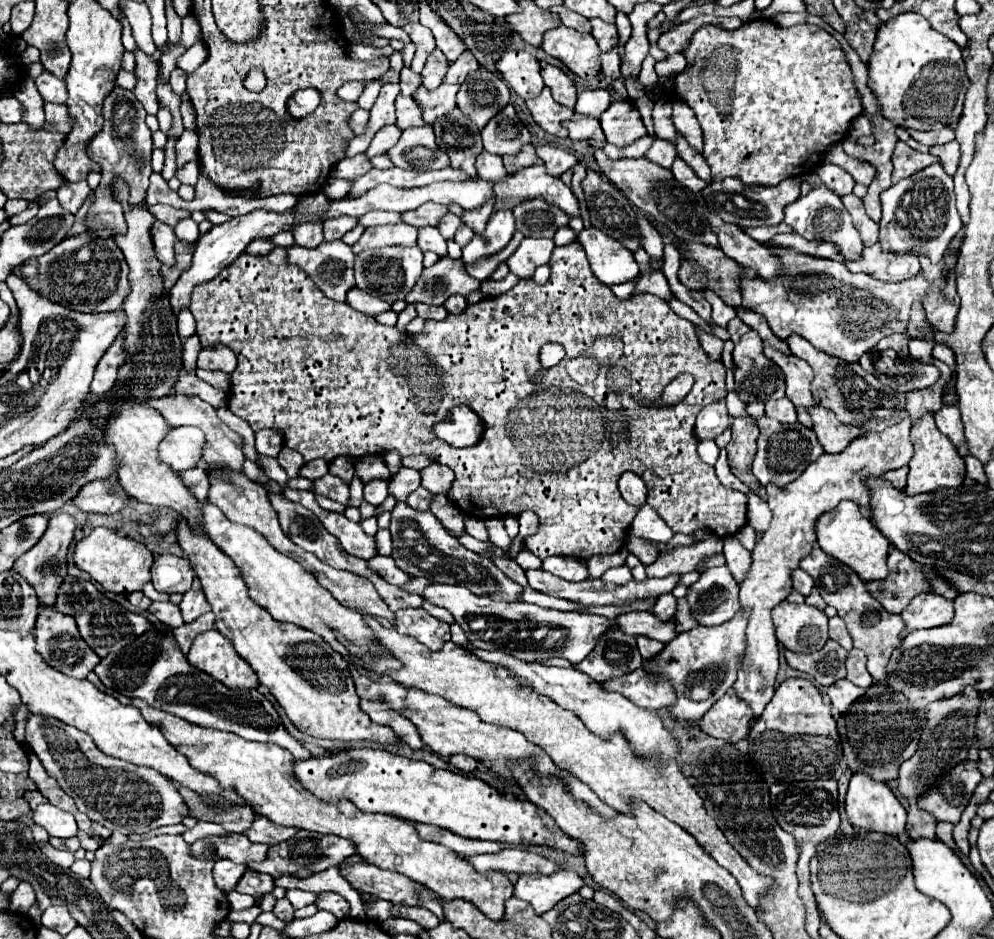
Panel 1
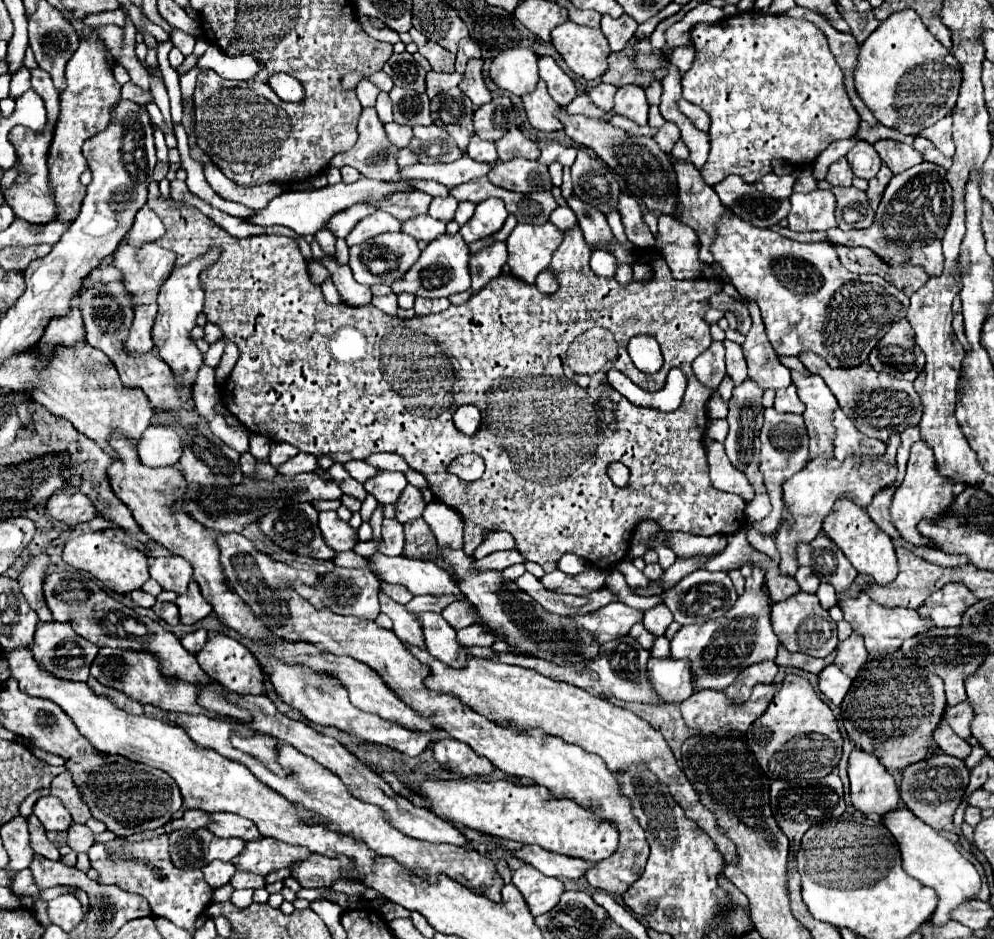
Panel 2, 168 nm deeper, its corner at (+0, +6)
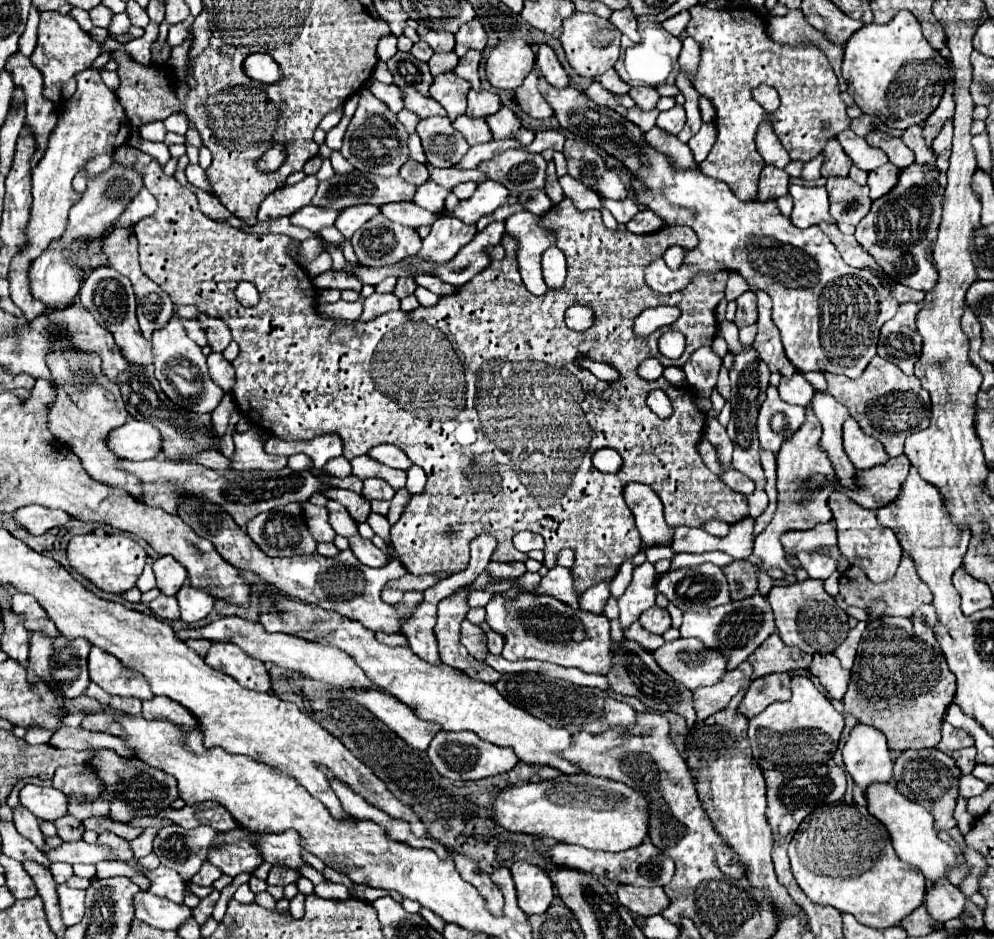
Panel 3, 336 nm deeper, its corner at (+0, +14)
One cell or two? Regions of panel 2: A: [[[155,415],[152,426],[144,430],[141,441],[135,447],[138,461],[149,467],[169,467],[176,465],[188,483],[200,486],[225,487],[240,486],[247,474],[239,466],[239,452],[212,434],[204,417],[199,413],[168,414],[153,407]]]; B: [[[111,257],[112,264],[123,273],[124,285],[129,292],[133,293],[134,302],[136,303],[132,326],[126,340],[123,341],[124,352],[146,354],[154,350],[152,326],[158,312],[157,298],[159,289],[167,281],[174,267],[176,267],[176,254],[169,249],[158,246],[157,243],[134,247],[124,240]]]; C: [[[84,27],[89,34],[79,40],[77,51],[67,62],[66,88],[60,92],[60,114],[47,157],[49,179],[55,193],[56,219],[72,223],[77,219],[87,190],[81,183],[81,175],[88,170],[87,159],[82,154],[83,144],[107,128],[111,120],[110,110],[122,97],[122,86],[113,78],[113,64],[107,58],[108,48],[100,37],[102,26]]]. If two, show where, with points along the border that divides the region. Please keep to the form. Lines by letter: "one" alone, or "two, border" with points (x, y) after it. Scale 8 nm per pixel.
A: two, border (152, 425), (170, 424), (176, 428), (176, 432), (183, 444), (177, 465)
B: one
C: one

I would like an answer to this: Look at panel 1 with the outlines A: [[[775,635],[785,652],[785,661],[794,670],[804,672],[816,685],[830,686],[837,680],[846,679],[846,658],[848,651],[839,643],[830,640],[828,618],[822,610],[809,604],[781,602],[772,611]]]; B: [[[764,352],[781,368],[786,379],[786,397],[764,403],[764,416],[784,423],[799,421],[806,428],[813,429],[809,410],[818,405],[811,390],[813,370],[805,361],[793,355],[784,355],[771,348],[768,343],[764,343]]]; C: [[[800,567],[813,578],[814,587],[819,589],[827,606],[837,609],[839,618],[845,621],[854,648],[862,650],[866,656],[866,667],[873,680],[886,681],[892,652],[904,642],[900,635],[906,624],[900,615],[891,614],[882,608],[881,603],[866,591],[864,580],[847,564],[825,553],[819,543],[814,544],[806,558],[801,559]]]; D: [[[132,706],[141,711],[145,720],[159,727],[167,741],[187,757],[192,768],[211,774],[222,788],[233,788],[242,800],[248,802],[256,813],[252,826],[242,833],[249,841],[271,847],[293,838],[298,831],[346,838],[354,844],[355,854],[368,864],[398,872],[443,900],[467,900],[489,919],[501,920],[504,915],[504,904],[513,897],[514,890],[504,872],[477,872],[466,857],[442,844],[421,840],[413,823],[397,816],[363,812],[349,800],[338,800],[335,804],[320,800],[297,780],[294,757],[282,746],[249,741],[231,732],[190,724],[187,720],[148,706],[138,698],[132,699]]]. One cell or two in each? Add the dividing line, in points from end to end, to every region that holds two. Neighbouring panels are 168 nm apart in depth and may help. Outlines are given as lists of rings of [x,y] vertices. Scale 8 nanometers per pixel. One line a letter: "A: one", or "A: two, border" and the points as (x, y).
A: two, border (829, 640), (822, 648), (810, 653), (787, 650)
B: two, border (785, 397), (793, 404), (798, 420)
C: one
D: two, border (256, 815), (264, 815), (269, 820), (282, 826), (294, 826), (300, 830)

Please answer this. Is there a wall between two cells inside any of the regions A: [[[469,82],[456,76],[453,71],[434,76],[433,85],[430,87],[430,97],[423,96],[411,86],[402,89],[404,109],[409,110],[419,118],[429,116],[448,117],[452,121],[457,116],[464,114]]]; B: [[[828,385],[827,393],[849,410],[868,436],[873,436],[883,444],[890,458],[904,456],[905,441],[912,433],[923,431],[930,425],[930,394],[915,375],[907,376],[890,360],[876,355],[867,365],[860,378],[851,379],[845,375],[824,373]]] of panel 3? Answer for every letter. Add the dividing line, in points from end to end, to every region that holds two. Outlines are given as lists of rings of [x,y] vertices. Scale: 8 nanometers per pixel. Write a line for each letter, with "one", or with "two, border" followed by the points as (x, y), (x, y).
A: two, border (429, 97), (432, 97), (442, 107), (446, 116)
B: one

